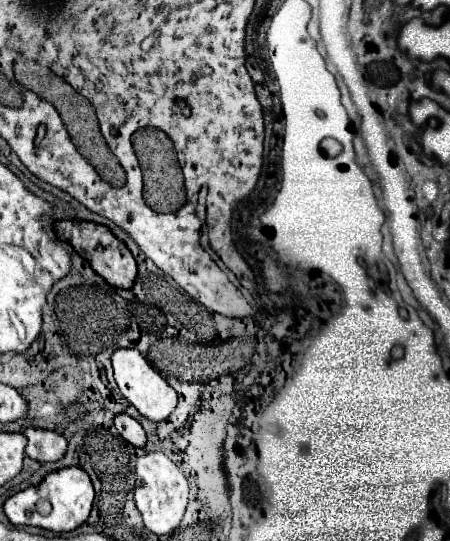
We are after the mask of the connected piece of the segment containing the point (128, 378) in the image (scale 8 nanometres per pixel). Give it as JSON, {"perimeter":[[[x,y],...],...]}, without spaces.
{"perimeter":[[[116,350],[112,354],[112,368],[114,368],[114,380],[122,392],[122,396],[136,406],[136,410],[152,420],[152,422],[164,422],[178,406],[178,394],[176,390],[148,364],[148,360],[138,350]]]}

